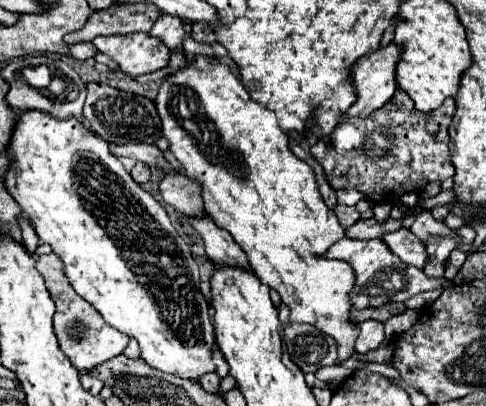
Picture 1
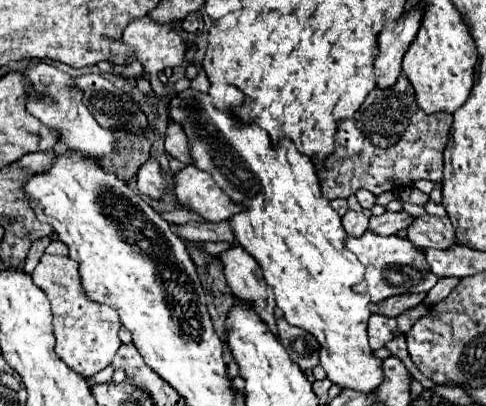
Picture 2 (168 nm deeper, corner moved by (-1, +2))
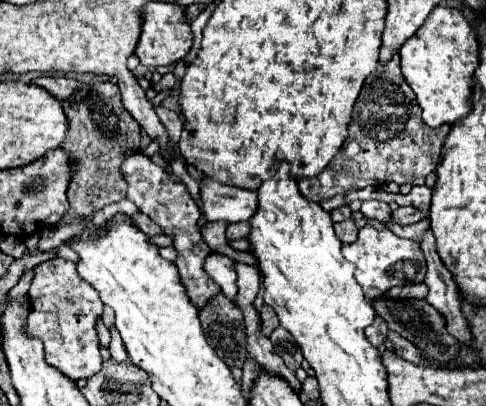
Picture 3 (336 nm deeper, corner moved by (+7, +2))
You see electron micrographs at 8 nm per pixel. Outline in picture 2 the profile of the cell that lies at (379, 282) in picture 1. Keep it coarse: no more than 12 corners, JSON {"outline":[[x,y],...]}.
{"outline":[[366,231],[346,247],[366,267],[354,289],[380,303],[428,293],[438,277],[398,235]]}

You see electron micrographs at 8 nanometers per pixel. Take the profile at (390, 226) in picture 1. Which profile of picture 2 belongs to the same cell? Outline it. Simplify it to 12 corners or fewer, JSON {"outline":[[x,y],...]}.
{"outline":[[406,213],[370,217],[368,231],[396,235],[414,219]]}

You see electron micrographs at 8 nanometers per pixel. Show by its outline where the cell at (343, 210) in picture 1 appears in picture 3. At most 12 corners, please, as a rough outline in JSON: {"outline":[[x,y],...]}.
{"outline":[[352,219],[334,223],[342,243],[354,243],[358,229]]}

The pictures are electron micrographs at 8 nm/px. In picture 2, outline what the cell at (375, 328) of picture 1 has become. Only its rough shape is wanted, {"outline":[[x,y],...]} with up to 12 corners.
{"outline":[[372,315],[370,347],[376,351],[400,335],[396,319]]}

